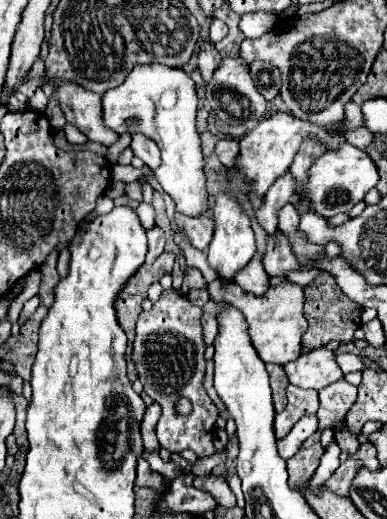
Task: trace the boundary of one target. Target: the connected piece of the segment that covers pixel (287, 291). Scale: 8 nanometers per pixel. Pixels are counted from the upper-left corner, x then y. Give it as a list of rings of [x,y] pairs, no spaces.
[[[213,280],[207,286],[209,294],[213,300],[229,300],[237,310],[245,314],[245,322],[249,324],[249,336],[253,340],[253,348],[257,350],[259,358],[269,364],[287,364],[295,360],[301,354],[301,336],[305,334],[305,316],[303,316],[303,306],[305,306],[305,294],[303,288],[291,282],[283,282],[279,286],[271,286],[265,296],[253,296],[243,292],[237,284],[223,286],[221,282]]]

